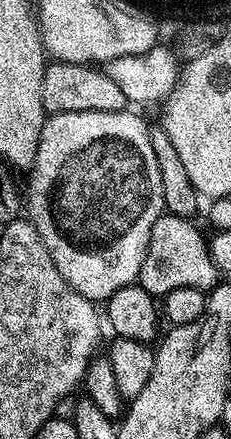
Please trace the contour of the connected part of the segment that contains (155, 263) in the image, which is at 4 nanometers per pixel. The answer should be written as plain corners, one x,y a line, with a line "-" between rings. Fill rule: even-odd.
168,212
152,223
152,235
148,239
148,251
144,255
142,269
138,272
138,281
143,289
147,289
156,299
164,299
176,287
191,285
206,291
211,288
209,281
212,262
207,238
202,238
200,230
189,217
177,217

